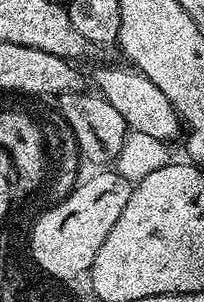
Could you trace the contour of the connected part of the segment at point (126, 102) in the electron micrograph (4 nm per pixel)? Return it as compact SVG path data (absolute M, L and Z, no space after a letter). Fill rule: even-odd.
M129 65L100 66L90 74L90 82L94 85L95 93L105 98L113 108L126 120L129 130L142 132L145 136L154 136L154 140L162 140L169 144L175 143L182 134L182 123L174 104L166 100L166 92L154 84L141 70L131 68Z

